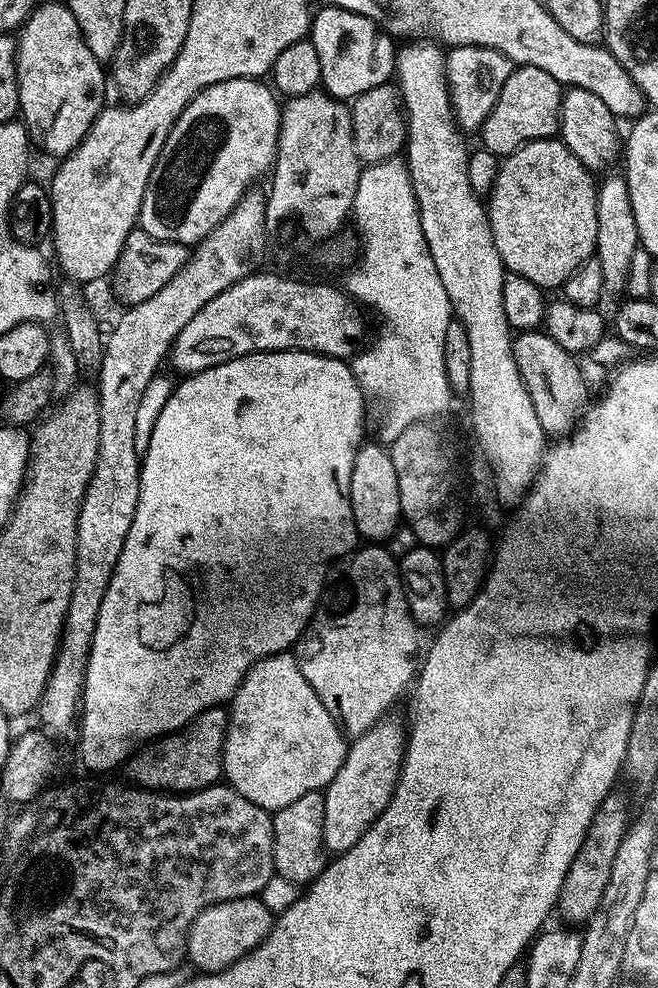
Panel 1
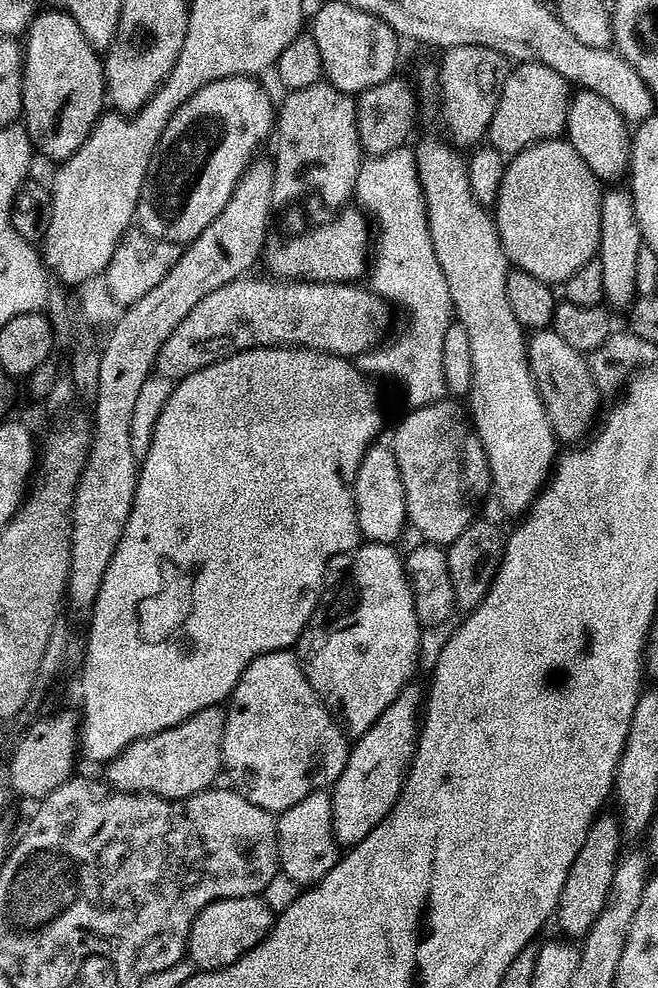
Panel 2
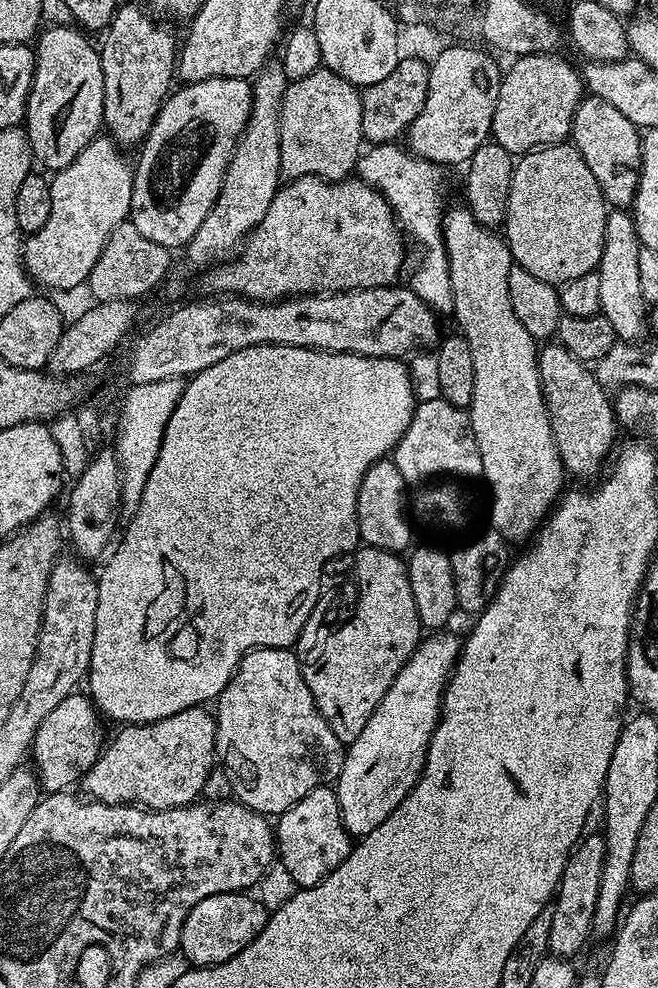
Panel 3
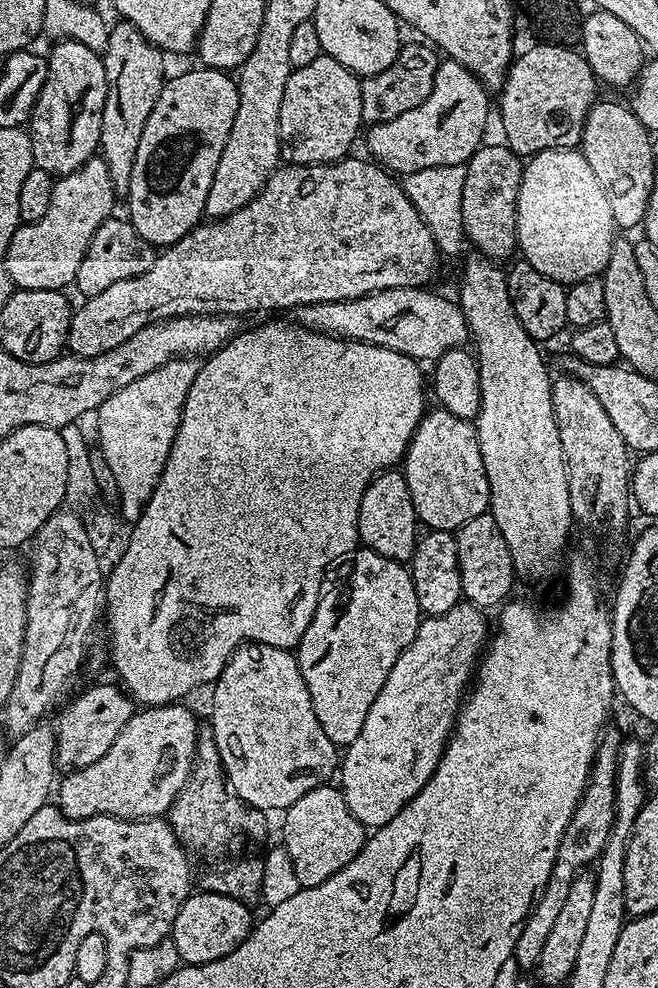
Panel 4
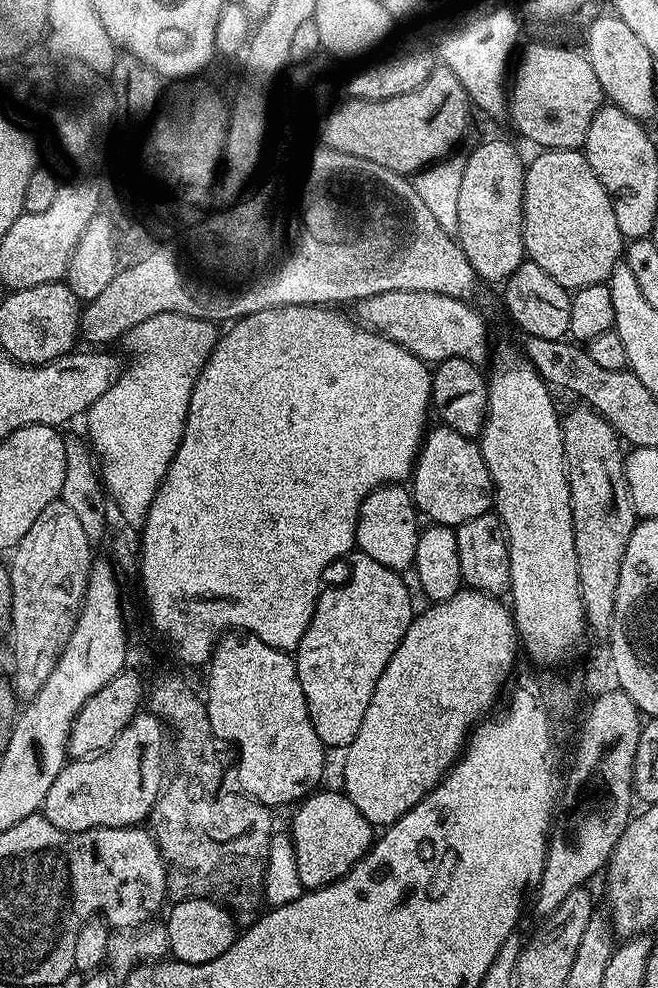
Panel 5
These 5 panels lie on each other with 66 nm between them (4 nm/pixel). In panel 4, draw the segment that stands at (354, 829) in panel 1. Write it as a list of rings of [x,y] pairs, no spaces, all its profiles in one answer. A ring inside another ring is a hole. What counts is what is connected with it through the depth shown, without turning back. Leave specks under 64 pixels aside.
[[[461,602],[454,606],[454,610],[446,610],[446,614],[421,619],[414,642],[402,650],[398,662],[394,662],[394,670],[390,670],[390,678],[386,678],[386,686],[378,690],[378,698],[374,698],[374,706],[370,706],[366,722],[362,722],[362,734],[358,734],[358,738],[343,749],[338,784],[346,798],[346,806],[350,806],[350,814],[354,814],[365,829],[386,826],[386,822],[390,822],[390,818],[394,818],[398,810],[402,810],[402,806],[411,802],[418,790],[430,782],[444,747],[452,737],[456,717],[462,707],[462,697],[473,683],[478,661],[490,636],[490,624],[488,628],[484,616],[485,613],[473,604]]]

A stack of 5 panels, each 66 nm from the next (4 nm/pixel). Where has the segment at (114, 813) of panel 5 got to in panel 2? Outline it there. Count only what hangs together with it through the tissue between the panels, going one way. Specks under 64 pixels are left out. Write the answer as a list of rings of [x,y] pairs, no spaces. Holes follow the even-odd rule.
[[[220,706],[198,710],[198,714],[186,718],[186,722],[178,726],[167,728],[153,736],[132,740],[130,746],[126,746],[112,760],[107,761],[107,783],[118,792],[143,792],[149,796],[160,796],[164,800],[185,800],[188,796],[208,791],[219,781],[216,779],[222,776],[225,715],[225,709]]]

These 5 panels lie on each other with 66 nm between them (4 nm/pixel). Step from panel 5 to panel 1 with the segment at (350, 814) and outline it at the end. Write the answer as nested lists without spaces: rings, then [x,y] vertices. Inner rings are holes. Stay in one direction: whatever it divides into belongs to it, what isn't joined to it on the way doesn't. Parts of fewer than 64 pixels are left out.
[[[311,792],[290,806],[282,806],[272,817],[272,866],[275,875],[307,886],[318,879],[326,867],[324,846],[324,793]]]

